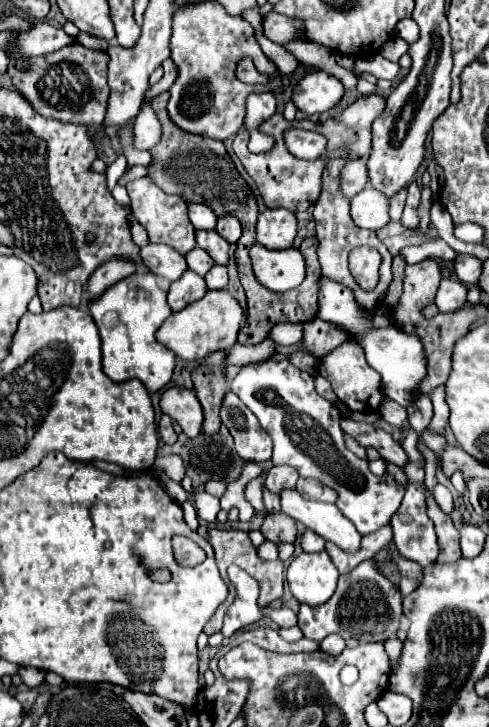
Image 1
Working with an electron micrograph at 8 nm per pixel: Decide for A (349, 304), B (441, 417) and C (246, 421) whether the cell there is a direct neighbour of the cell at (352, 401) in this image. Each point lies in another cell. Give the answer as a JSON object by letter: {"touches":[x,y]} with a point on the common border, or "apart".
{"A":{"touches":[369,365]},"B":"apart","C":"apart"}

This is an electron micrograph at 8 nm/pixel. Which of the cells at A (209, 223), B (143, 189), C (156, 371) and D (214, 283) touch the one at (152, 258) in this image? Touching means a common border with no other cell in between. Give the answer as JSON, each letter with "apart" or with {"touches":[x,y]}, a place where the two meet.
{"A":"apart","B":{"touches":[168,246]},"C":{"touches":[152,273]},"D":"apart"}

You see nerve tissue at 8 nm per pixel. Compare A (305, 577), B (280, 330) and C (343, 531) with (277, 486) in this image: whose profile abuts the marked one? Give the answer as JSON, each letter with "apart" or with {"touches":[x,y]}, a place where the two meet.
{"A":"apart","B":"apart","C":{"touches":[285,490]}}

